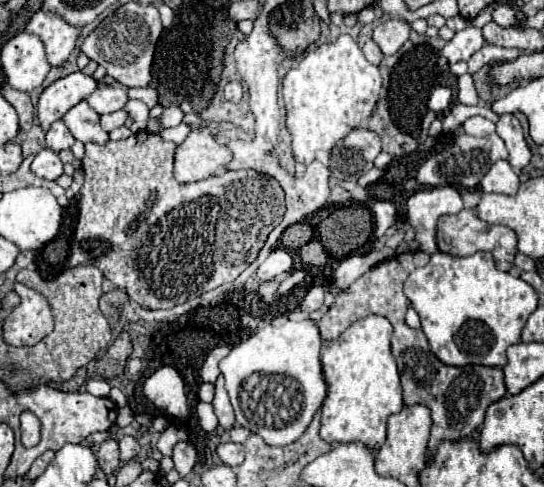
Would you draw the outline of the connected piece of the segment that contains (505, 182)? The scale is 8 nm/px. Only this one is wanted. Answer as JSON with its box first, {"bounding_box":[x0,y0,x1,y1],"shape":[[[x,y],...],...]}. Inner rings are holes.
{"bounding_box":[480,161,518,195],"shape":[[[498,161],[480,181],[482,193],[502,193],[502,195],[514,195],[518,191],[518,175],[510,167],[508,161]]]}

